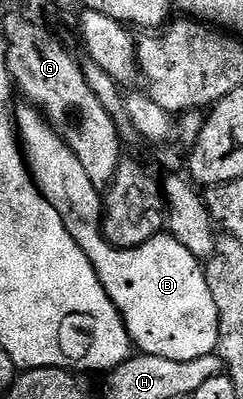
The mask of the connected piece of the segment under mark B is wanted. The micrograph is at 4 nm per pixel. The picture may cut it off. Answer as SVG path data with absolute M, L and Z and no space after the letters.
M25 105L26 107L17 108L16 111L16 134L20 140L22 153L26 161L26 166L30 169L30 174L34 177L34 184L42 191L42 196L52 205L52 209L56 209L56 213L62 215L64 221L64 229L68 229L68 233L72 233L72 241L76 241L76 245L80 245L80 249L84 249L84 253L88 257L88 261L92 261L92 269L96 269L96 273L100 277L100 285L104 285L104 289L108 293L108 297L116 305L116 309L121 313L124 325L130 334L131 344L141 354L155 355L156 357L168 357L168 361L196 361L196 357L204 357L205 355L213 355L218 350L220 342L218 338L218 310L216 309L216 301L212 297L212 293L208 289L208 281L206 280L206 273L203 264L199 258L189 252L187 248L174 239L170 233L163 233L161 235L153 235L144 245L139 247L113 247L107 241L105 234L102 232L102 220L104 218L104 199L100 194L99 188L92 185L92 181L88 177L88 173L84 171L84 165L80 161L80 157L76 157L76 153L70 151L66 140L62 138L61 134L56 130L55 124L51 123L49 118L43 112L39 111L37 106Z

